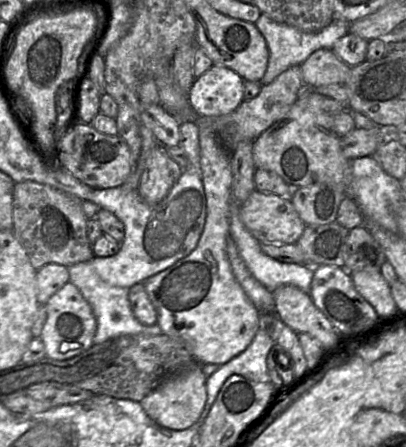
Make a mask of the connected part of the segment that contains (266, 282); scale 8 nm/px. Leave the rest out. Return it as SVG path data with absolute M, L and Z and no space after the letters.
M233 200L229 215L229 235L236 243L238 252L250 273L270 292L280 286L291 285L309 293L314 273L313 267L304 264L280 262L265 255L261 250L261 243L247 230L241 221L239 205Z

